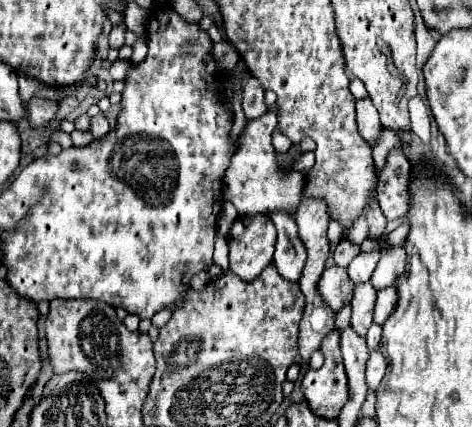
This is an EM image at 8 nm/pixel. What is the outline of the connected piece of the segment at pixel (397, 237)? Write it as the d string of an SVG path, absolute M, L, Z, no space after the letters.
M403 222L399 228L395 228L393 232L389 232L389 234L387 234L387 246L385 246L385 250L391 250L391 248L395 248L395 246L403 244L403 238L405 238L405 234L407 234L405 224L407 224L407 222Z

